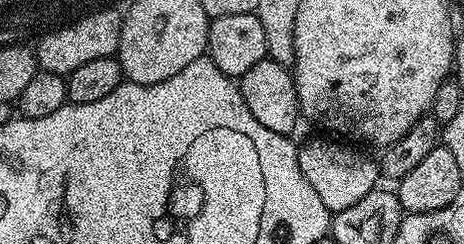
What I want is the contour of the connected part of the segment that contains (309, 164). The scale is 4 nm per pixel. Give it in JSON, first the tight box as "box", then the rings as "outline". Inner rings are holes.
{"box":[296,139,382,215],"outline":[[[336,139],[328,140],[332,141],[308,141],[305,145],[301,144],[296,154],[298,167],[302,167],[302,175],[306,175],[310,187],[314,187],[318,194],[318,199],[326,203],[329,213],[335,215],[346,211],[346,207],[354,207],[358,199],[366,199],[366,195],[370,195],[370,191],[377,188],[379,181],[376,180],[381,180],[382,174],[379,164],[373,158],[371,161],[366,154],[351,149],[356,147]]]}

